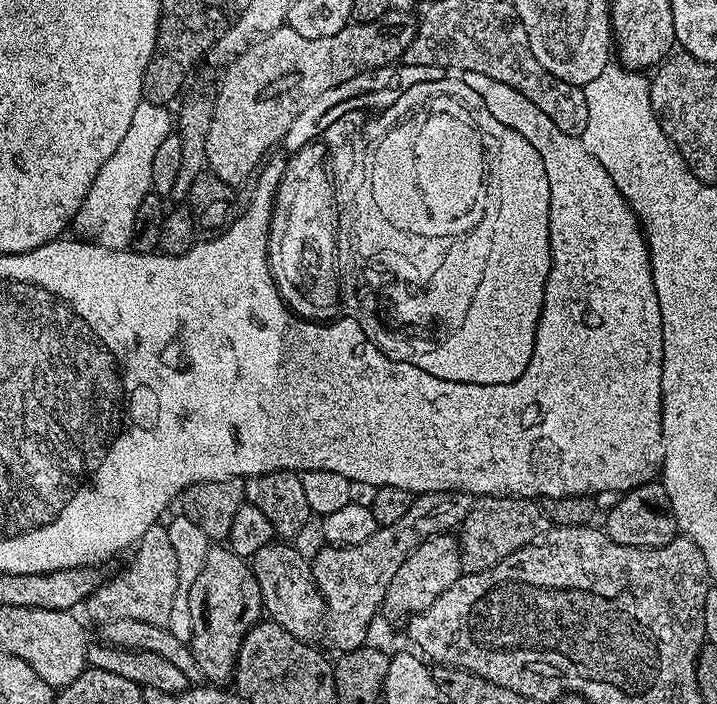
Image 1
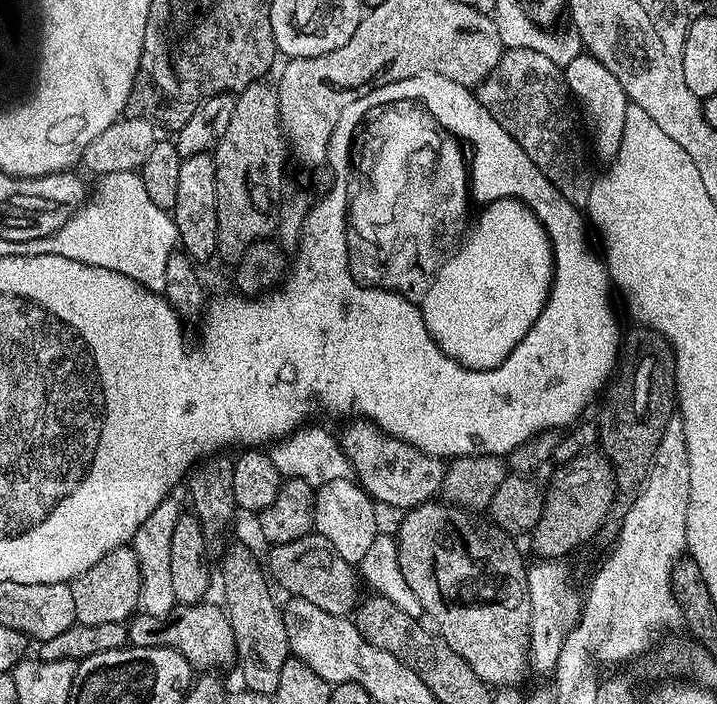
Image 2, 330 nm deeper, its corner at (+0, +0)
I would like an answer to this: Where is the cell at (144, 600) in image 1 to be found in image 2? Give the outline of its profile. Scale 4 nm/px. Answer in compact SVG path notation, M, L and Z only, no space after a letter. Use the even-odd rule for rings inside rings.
M131 546L110 550L90 570L86 570L70 584L74 594L76 623L98 626L102 622L124 624L136 615L140 607L140 571L138 558Z

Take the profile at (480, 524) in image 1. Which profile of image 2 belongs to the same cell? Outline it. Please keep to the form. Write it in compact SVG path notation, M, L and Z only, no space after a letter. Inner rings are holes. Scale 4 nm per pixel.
M600 450L586 451L556 469L548 488L546 484L543 489L542 512L530 533L533 550L544 558L562 558L566 552L586 543L607 518L618 484L616 469Z

